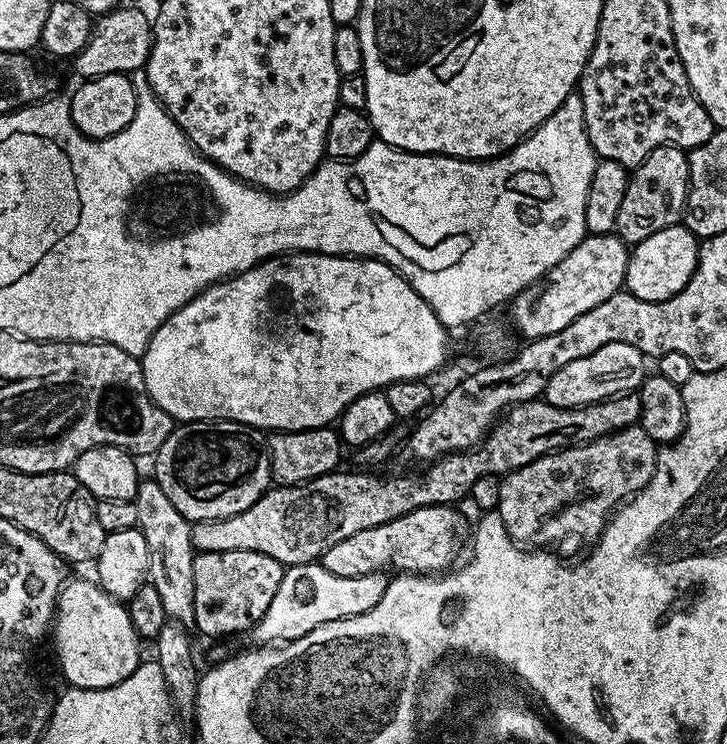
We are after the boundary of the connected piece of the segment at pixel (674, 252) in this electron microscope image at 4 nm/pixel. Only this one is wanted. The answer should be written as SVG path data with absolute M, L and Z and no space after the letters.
M683 223L658 230L631 249L624 279L627 291L645 304L656 304L678 294L689 282L700 257L698 237Z

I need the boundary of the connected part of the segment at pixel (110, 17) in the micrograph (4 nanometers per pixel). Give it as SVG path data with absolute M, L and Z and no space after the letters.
M121 6L113 12L104 13L95 21L88 44L74 57L77 74L80 78L91 78L115 72L139 73L147 65L152 49L152 25L149 13L147 16L136 8Z

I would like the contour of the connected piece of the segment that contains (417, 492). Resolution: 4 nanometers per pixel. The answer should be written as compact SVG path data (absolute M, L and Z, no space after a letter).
M620 392L605 400L593 404L584 404L581 408L559 408L541 398L516 404L508 409L503 416L493 423L489 433L481 444L466 452L450 452L427 465L428 468L421 476L388 476L379 480L376 476L367 476L364 472L344 472L337 470L308 480L304 484L285 484L269 487L268 491L250 506L250 510L242 510L242 514L234 514L230 518L221 520L202 520L192 524L192 547L197 553L225 552L226 550L250 550L258 554L266 554L274 558L279 564L291 566L293 564L311 564L319 561L330 546L338 546L342 538L350 538L350 534L358 534L358 530L370 530L370 526L378 526L390 522L399 516L405 516L416 508L428 508L432 504L445 506L455 505L471 493L474 482L483 476L505 477L509 472L518 470L547 452L557 452L560 448L573 448L611 432L629 428L640 419L640 393Z

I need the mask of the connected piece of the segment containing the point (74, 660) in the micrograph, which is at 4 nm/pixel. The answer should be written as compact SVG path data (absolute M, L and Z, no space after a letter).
M71 579L61 589L52 640L56 642L60 668L71 687L109 688L128 678L142 662L142 640L134 630L127 607L107 595L99 583L89 580Z

